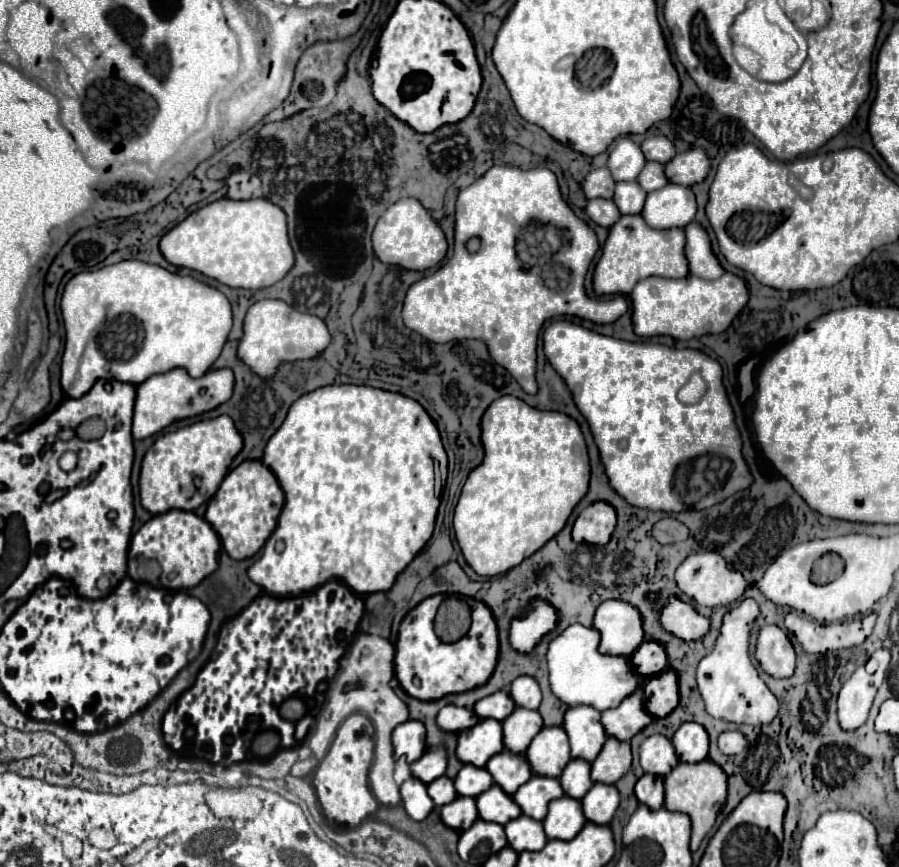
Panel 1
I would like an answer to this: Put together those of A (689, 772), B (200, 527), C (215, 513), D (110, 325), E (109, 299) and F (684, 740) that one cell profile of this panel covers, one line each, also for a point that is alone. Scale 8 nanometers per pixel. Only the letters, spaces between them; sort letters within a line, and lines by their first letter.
A
B
C
D E
F

